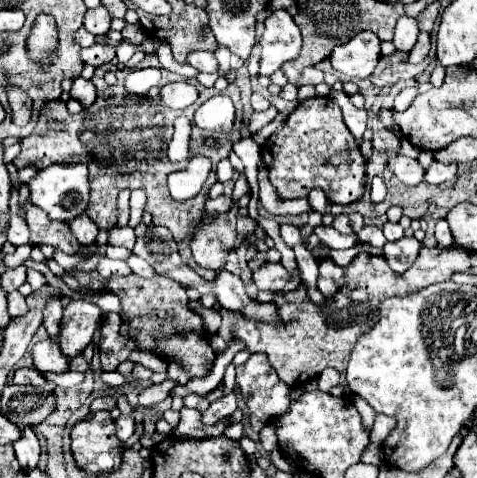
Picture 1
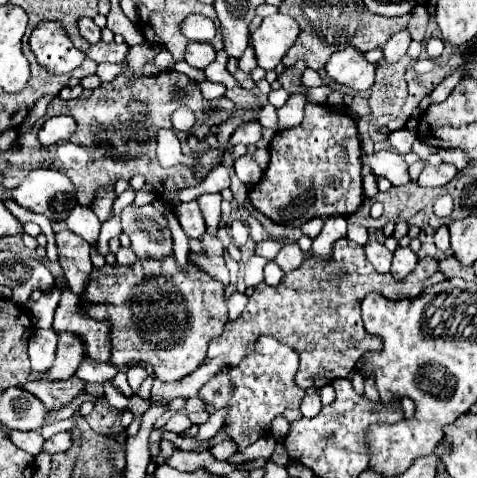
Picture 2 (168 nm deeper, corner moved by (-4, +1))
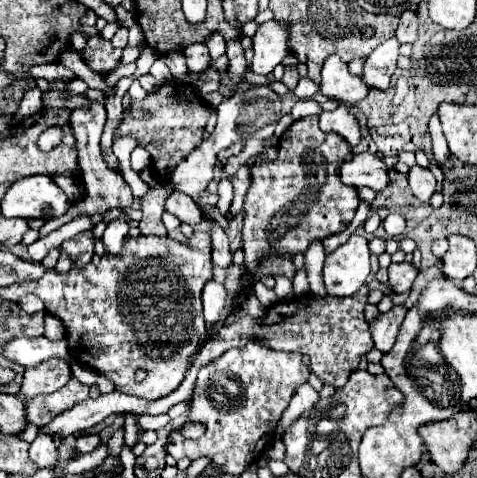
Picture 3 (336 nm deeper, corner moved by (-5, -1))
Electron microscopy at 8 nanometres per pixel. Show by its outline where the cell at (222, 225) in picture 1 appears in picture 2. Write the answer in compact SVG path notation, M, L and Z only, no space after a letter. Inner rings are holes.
M187 202L181 204L179 208L175 208L175 214L179 218L179 224L183 226L185 234L191 238L201 238L205 234L205 224L203 224L203 214L199 212L199 204Z

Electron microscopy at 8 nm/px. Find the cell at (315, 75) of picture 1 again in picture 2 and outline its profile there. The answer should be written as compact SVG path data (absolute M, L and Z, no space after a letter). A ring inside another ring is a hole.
M297 62L293 66L289 66L283 74L279 74L279 82L283 84L283 88L289 92L289 94L297 94L297 92L303 92L303 86L301 86L301 74L307 66L303 62Z

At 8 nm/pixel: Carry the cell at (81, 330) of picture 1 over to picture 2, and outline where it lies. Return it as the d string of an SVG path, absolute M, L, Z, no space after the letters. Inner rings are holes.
M59 334L59 346L55 362L49 372L41 374L45 380L67 380L75 374L79 362L85 358L85 344L75 334Z

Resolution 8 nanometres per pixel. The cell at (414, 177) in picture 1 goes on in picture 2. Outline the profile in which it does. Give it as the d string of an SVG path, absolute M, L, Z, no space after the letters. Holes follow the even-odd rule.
M381 150L381 152L373 152L373 154L365 154L363 166L369 168L373 176L387 178L393 186L403 186L409 182L407 164L405 164L403 156L393 152L393 150Z

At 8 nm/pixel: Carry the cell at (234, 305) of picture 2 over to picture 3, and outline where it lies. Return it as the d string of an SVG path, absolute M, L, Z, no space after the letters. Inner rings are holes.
M210 280L210 282L206 282L206 286L204 286L202 302L204 302L204 320L206 320L208 324L216 324L216 322L222 318L224 310L226 310L228 290L226 290L222 284Z

